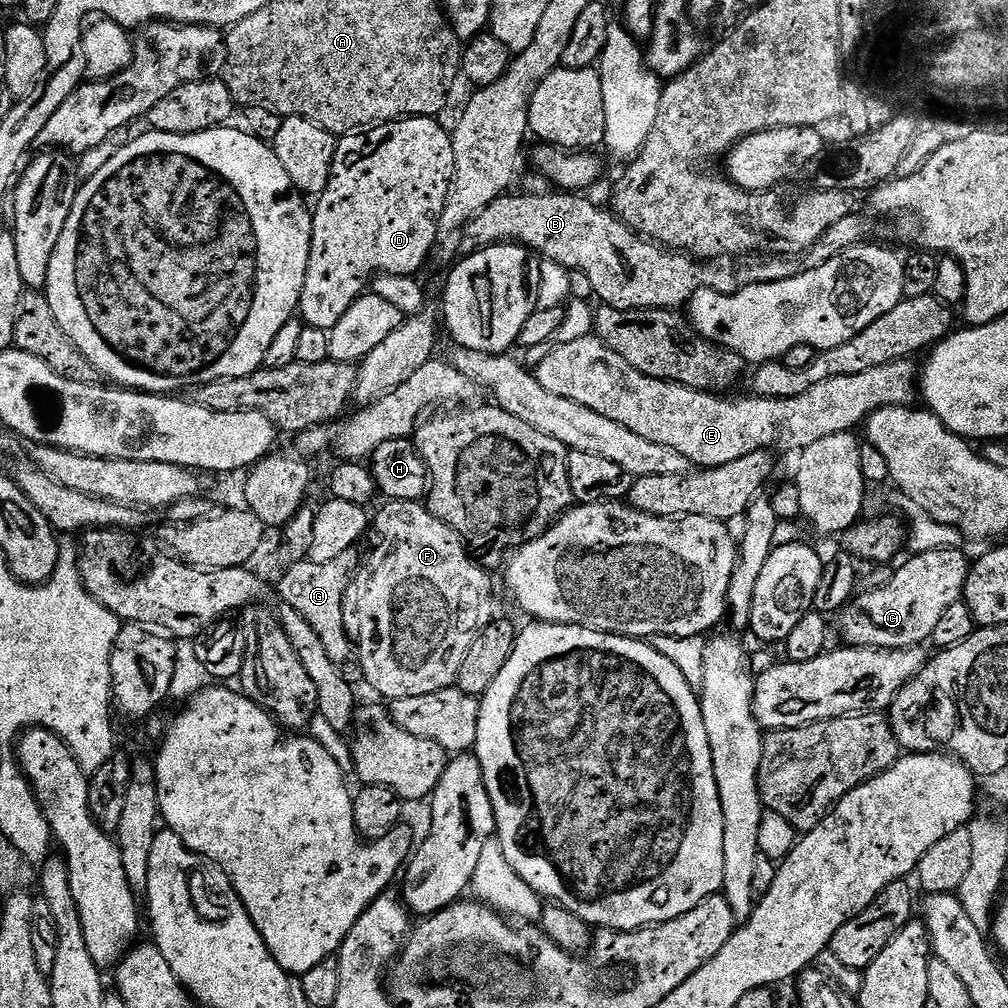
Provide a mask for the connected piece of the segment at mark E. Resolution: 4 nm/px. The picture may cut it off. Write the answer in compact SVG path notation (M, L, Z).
M595 334L586 335L578 338L576 341L566 341L560 342L553 347L552 353L548 355L546 358L542 358L542 362L538 365L535 365L534 371L536 377L538 378L538 382L542 384L542 386L546 386L546 390L550 390L550 394L559 394L561 398L570 398L574 402L578 402L578 406L590 406L590 410L596 411L598 414L602 414L602 418L610 418L613 422L618 422L622 426L626 426L626 430L634 430L634 434L638 434L641 438L646 438L650 442L658 442L658 446L670 446L673 450L678 450L678 454L682 454L682 458L686 458L688 460L689 465L695 466L697 469L701 468L717 468L718 466L726 466L726 462L734 462L738 458L746 458L746 454L754 454L755 452L762 452L765 450L775 449L775 444L777 444L780 448L796 448L796 450L803 450L808 446L812 446L814 442L818 442L819 439L828 438L831 435L838 434L839 432L852 432L856 430L860 424L863 425L867 417L871 416L873 412L877 412L878 410L882 410L883 408L902 408L913 403L912 399L917 399L918 396L918 368L912 365L913 361L911 359L907 360L895 360L894 362L890 362L886 366L874 366L874 370L866 370L862 374L850 374L849 376L843 376L842 378L830 378L830 382L818 382L818 386L814 386L814 390L806 390L806 394L798 394L798 398L794 398L793 400L766 400L763 398L751 398L752 400L728 400L732 398L725 398L720 394L713 394L711 392L699 392L698 390L694 390L693 388L687 388L686 386L682 386L681 384L672 384L669 380L659 380L658 378L650 378L646 374L642 374L638 370L634 370L634 366L630 366L630 362L626 362L626 358L621 358L619 354L614 354L614 350L610 350L606 346L606 342L602 342Z

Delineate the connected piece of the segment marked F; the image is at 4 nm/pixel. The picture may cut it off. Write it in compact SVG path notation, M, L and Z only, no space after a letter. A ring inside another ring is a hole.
M388 500L385 508L377 516L374 516L374 532L380 535L380 545L372 552L368 565L357 571L352 584L346 590L344 599L344 625L349 636L354 641L354 652L360 656L360 668L364 671L364 680L385 701L391 702L398 698L418 698L418 694L434 694L443 688L455 685L458 669L462 666L462 658L466 658L466 650L470 650L474 638L494 619L492 612L492 580L487 571L470 555L470 549L464 543L464 539L456 533L446 522L442 522L437 516L420 502L406 502L405 500Z

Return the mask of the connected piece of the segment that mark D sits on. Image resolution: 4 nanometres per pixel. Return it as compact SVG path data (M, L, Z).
M411 116L409 120L395 120L389 124L378 124L374 128L361 130L355 134L349 134L336 145L334 162L332 163L332 173L330 182L326 190L315 201L312 212L312 237L310 238L310 258L306 266L306 282L302 286L300 295L300 307L298 309L299 319L310 326L318 326L318 330L331 330L346 314L348 307L357 298L365 295L373 276L383 274L386 276L416 276L419 268L428 260L428 255L432 252L432 247L437 247L438 226L440 225L440 215L446 206L446 194L448 193L448 183L454 178L454 146L449 129L440 125L439 119L431 116Z

